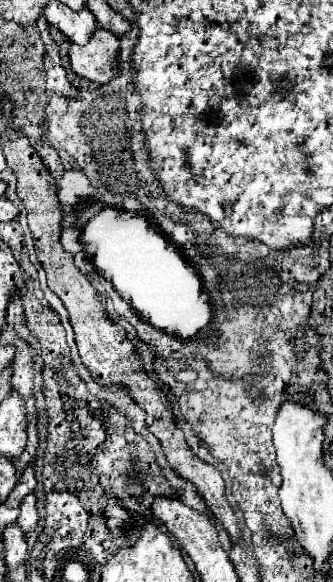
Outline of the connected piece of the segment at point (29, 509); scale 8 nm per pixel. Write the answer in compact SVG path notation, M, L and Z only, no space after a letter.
M29 494L23 502L21 502L21 514L17 518L17 524L25 530L25 532L33 532L37 528L37 522L39 522L39 514L37 514L37 496L35 494Z

